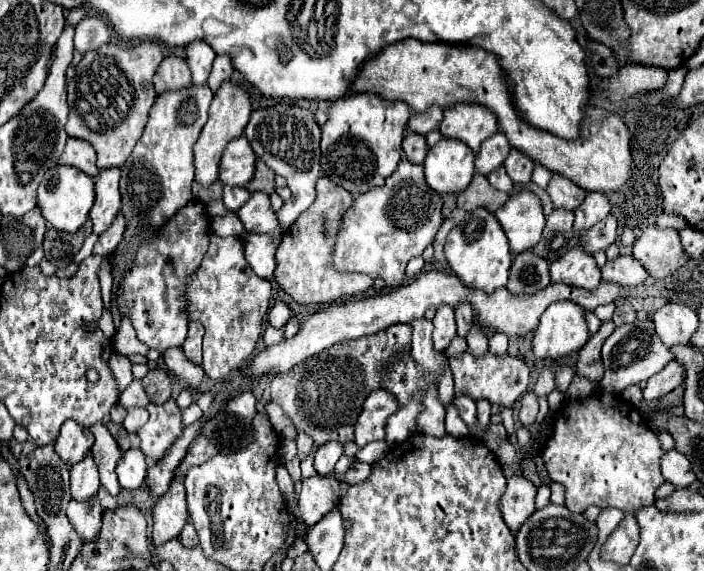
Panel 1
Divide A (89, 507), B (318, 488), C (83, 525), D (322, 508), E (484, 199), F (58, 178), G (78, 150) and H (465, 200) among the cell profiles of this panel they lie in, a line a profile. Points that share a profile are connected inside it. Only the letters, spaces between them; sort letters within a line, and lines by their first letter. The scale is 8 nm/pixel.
A C
B D
E H
F
G

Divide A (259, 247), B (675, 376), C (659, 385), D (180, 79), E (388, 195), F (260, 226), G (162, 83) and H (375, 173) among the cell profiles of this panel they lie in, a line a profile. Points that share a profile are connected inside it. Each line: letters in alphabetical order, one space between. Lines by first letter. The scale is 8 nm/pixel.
A
B C
D G
E
F
H

